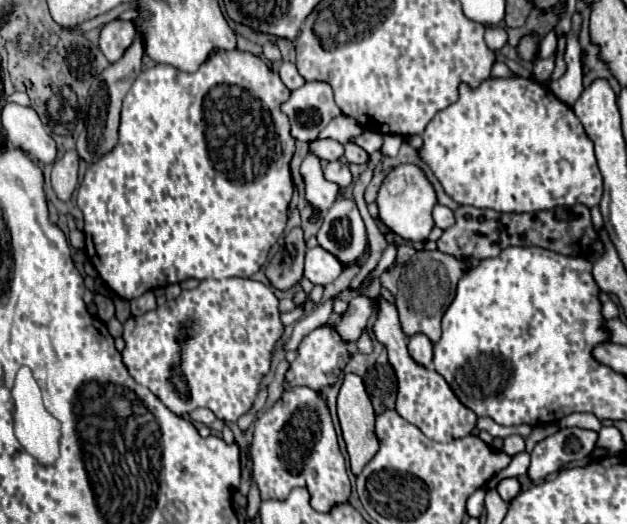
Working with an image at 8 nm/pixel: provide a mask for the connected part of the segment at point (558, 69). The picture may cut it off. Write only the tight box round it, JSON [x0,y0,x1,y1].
[549,36,565,82]

